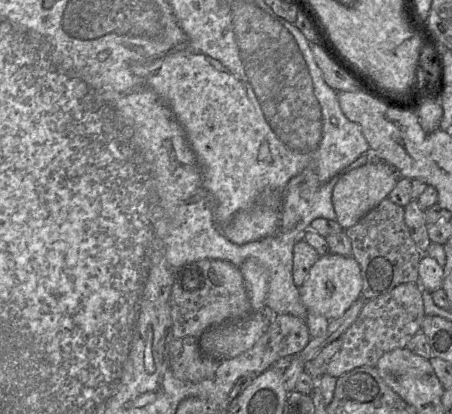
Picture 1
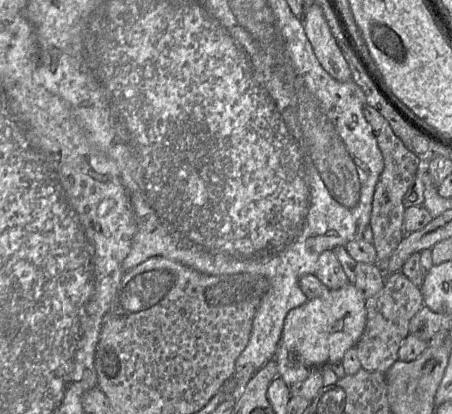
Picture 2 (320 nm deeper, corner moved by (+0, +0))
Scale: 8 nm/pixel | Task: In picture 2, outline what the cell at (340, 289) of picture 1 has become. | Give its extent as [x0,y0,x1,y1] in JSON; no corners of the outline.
[275,283,365,387]

